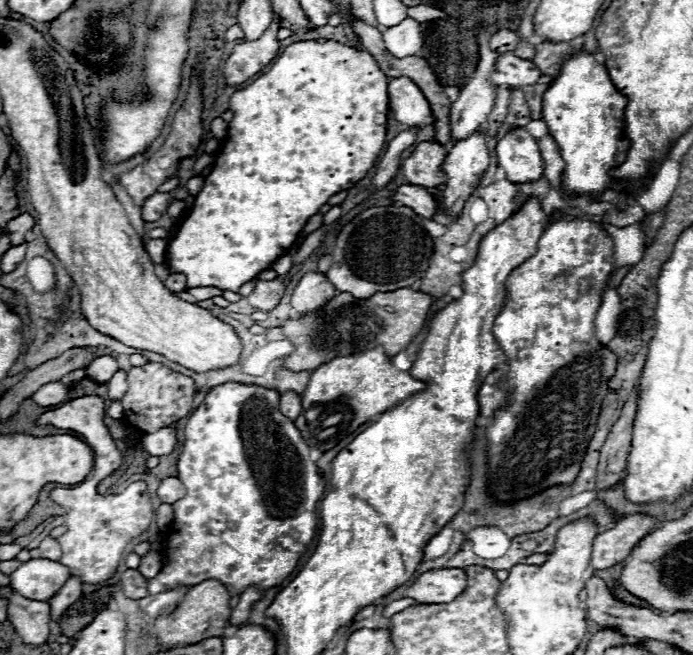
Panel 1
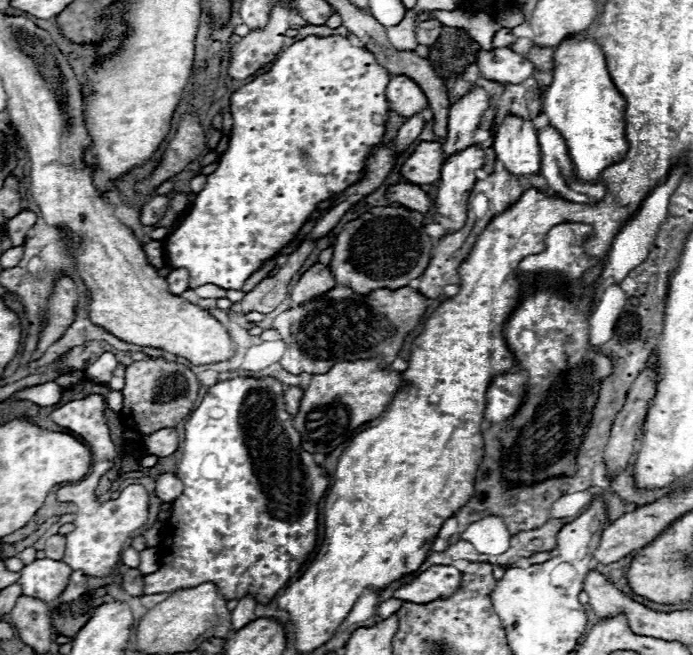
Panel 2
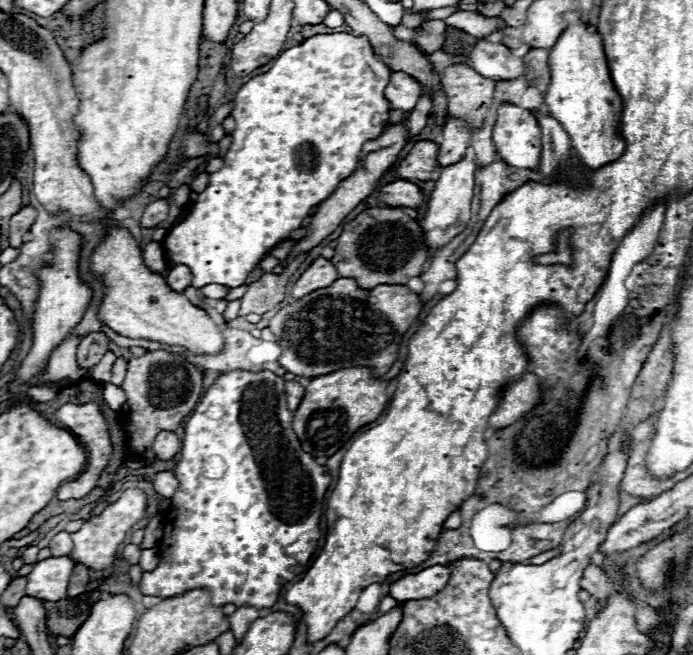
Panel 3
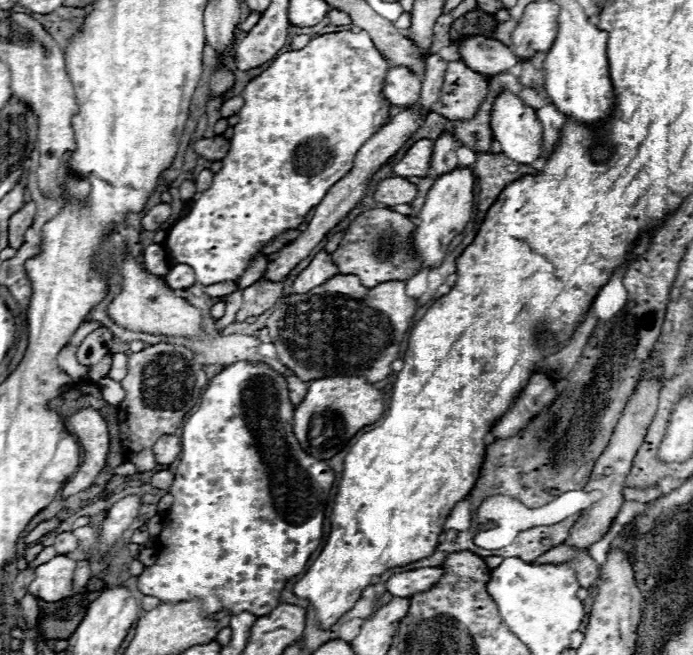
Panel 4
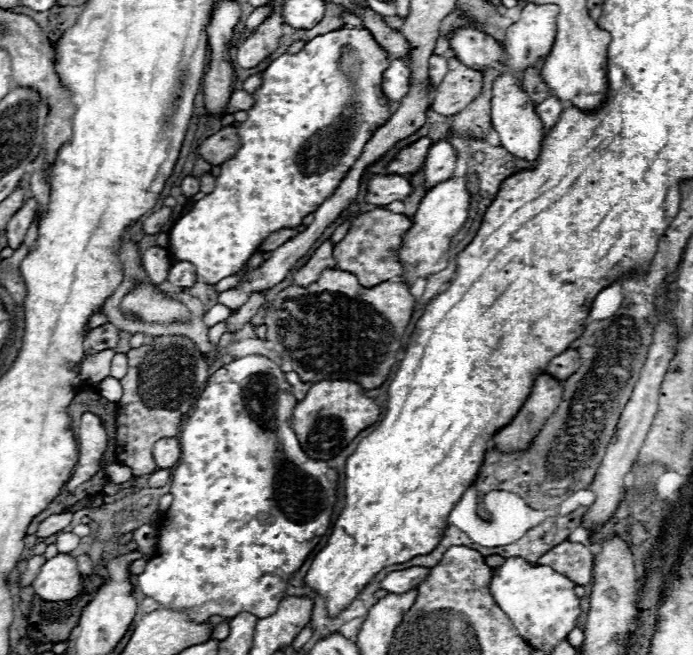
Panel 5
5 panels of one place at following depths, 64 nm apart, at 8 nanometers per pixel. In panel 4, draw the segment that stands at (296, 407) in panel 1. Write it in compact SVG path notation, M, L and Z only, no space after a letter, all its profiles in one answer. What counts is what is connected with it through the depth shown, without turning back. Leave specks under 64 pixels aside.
M288 376L286 378L286 382L288 382L288 392L290 392L290 402L294 404L294 406L298 406L300 402L302 402L302 398L306 396L306 390L308 390L308 384L306 382L302 382L298 376Z

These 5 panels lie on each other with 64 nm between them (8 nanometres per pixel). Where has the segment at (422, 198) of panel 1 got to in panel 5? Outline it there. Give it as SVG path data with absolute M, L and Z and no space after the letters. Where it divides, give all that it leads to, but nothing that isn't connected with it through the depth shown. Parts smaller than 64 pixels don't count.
M372 174L368 180L366 202L374 206L386 206L394 200L404 200L412 192L410 182L398 174Z

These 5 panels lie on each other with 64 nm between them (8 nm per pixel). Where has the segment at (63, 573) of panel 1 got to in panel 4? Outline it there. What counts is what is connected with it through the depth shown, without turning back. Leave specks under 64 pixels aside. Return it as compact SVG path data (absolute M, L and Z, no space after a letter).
M54 556L46 564L36 568L36 578L30 582L28 592L46 602L56 602L58 598L72 596L76 560L68 556Z

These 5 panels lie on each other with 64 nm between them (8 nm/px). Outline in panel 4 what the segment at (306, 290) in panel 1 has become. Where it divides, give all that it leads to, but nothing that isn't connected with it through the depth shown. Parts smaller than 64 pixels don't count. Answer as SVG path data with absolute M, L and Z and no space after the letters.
M320 250L314 260L308 264L308 268L304 268L296 278L294 278L294 292L298 294L304 294L320 284L324 284L330 276L338 274L338 268L336 264L332 262L332 254L328 254L326 250Z

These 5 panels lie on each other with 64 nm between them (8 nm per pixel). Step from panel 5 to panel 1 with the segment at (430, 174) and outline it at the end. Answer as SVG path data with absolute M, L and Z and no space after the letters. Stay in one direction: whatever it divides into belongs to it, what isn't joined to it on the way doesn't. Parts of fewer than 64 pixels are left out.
M488 52L480 56L476 78L460 90L460 98L452 102L450 106L450 146L454 146L458 140L468 138L474 134L490 116L492 104L494 104L494 92L492 82L488 80L490 70L494 68L496 52Z

